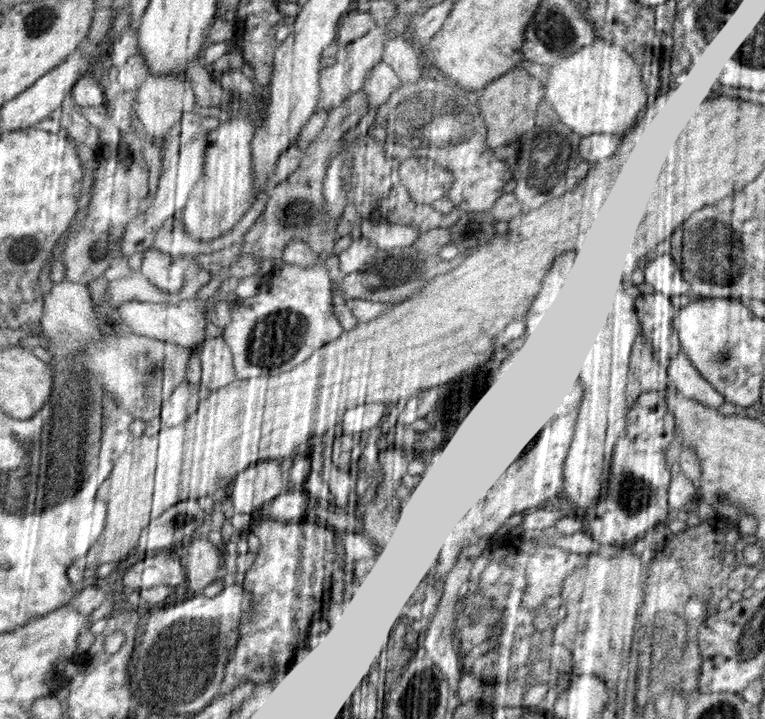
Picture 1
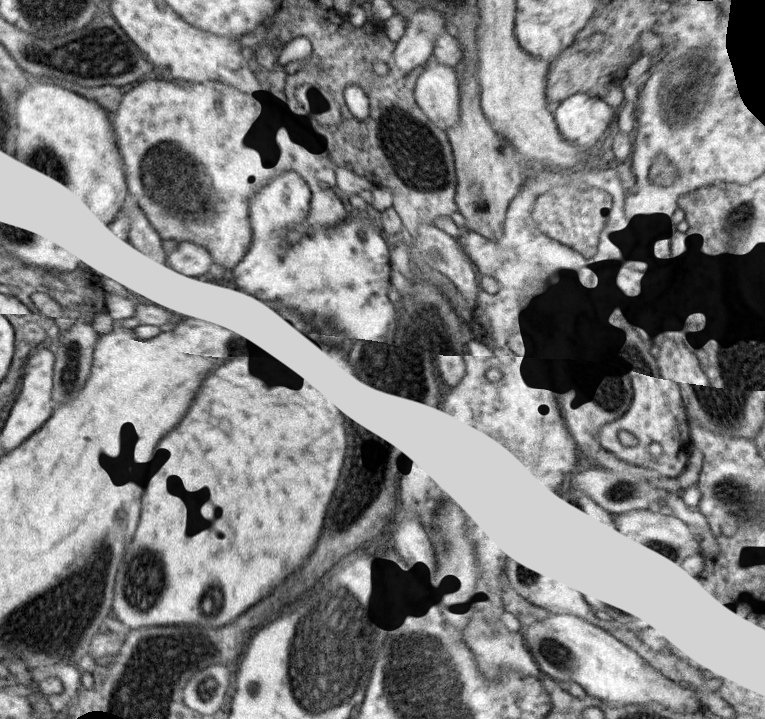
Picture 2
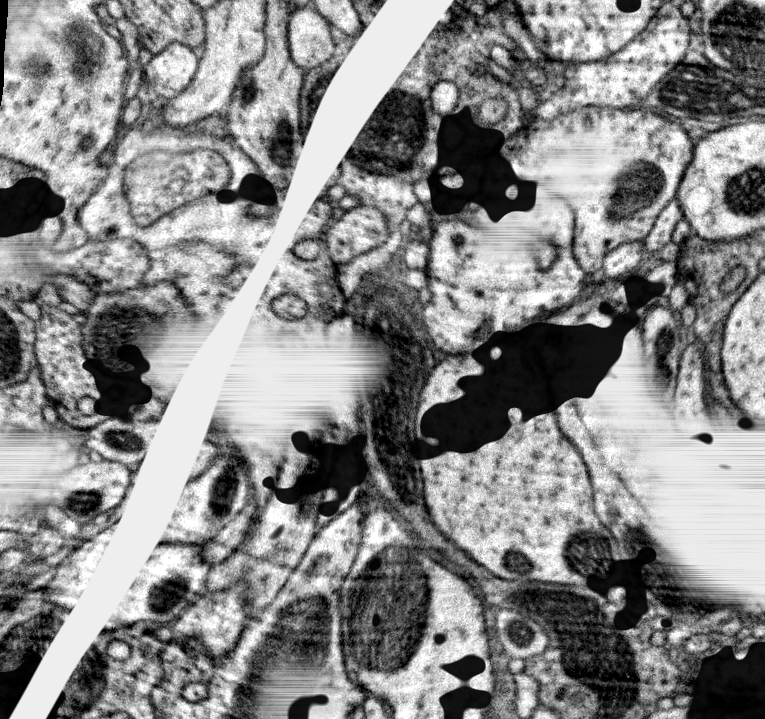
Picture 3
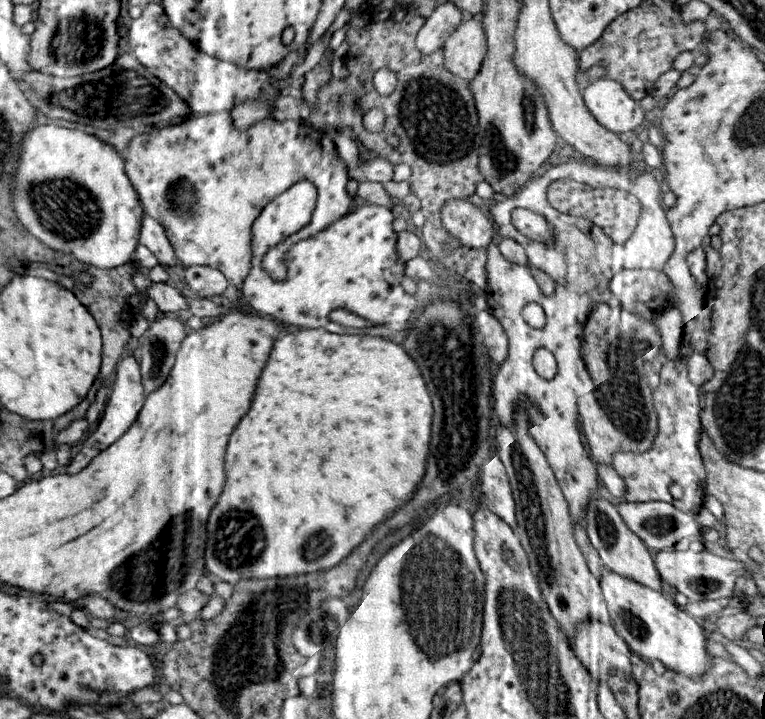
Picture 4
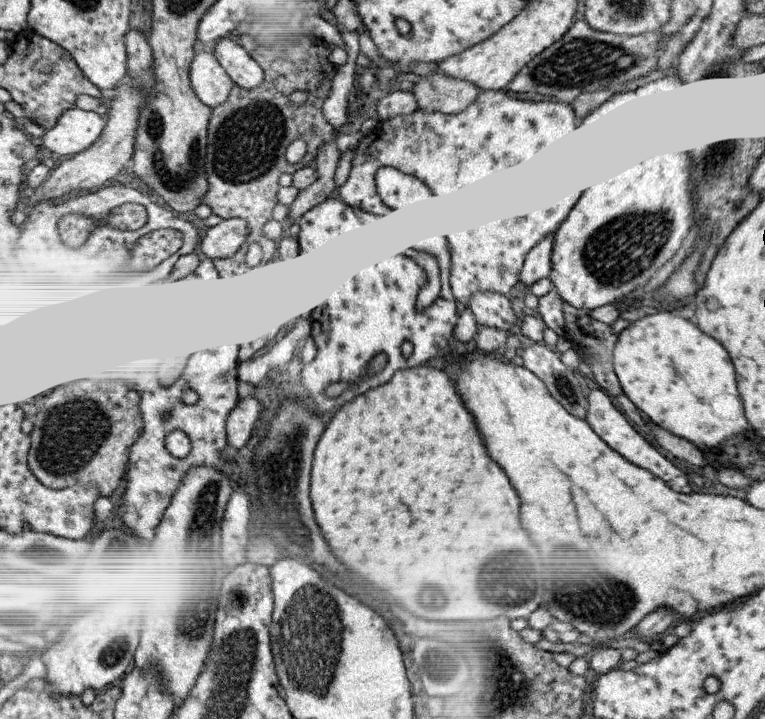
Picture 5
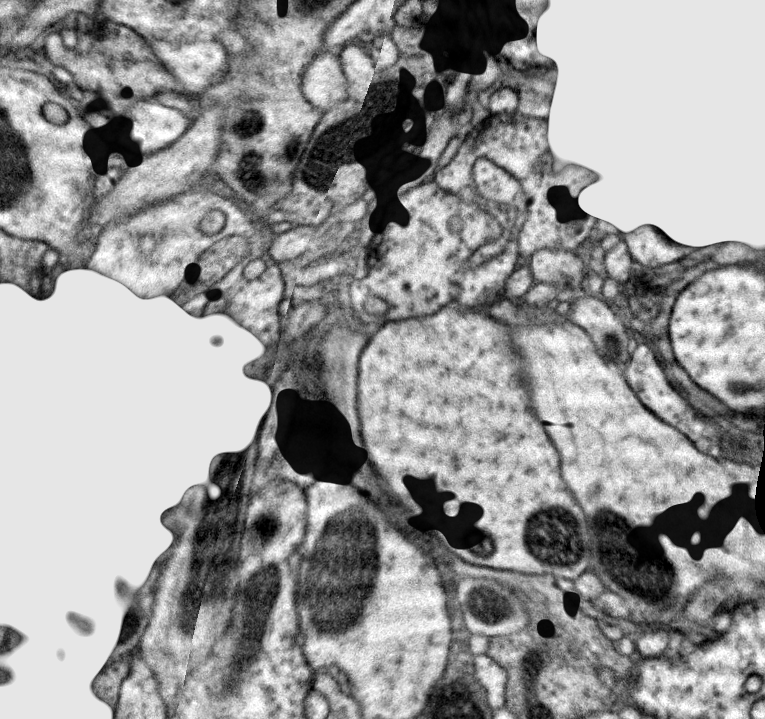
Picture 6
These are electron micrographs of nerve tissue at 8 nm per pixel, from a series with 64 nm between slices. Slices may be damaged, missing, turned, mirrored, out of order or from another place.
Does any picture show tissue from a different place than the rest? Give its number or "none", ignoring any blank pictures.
1

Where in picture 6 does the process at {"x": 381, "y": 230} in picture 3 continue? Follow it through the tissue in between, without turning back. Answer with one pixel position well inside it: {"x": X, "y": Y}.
{"x": 289, "y": 244}

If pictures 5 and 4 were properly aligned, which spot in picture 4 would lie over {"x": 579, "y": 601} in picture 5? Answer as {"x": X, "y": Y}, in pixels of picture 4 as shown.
{"x": 168, "y": 570}

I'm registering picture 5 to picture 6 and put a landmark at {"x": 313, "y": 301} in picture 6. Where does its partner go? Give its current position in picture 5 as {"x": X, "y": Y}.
{"x": 263, "y": 398}

